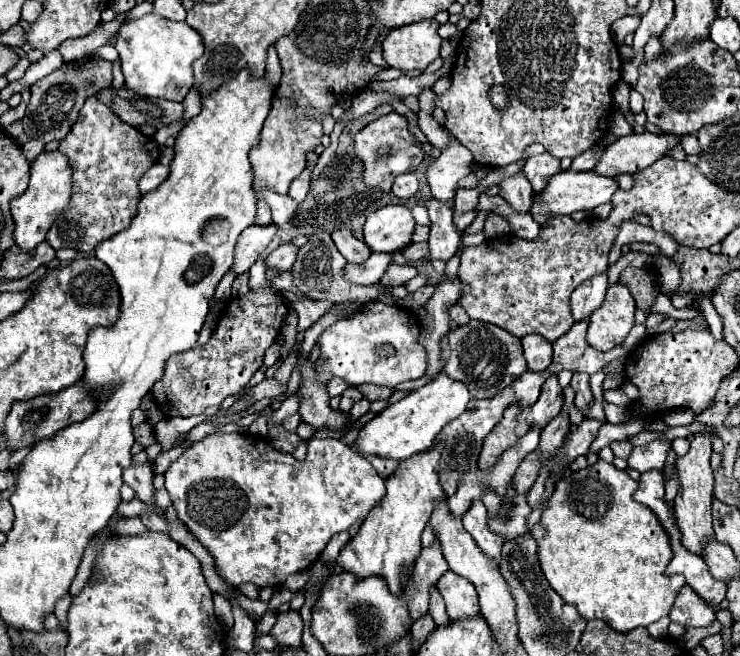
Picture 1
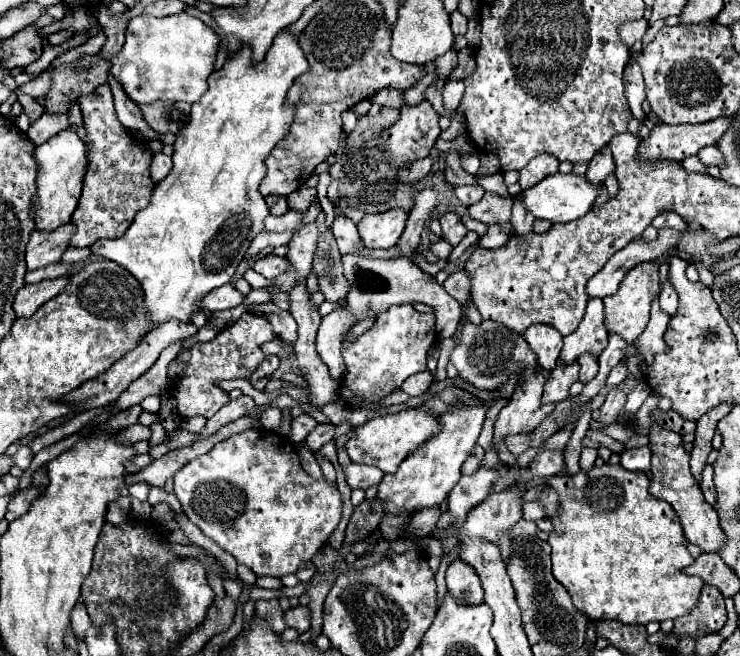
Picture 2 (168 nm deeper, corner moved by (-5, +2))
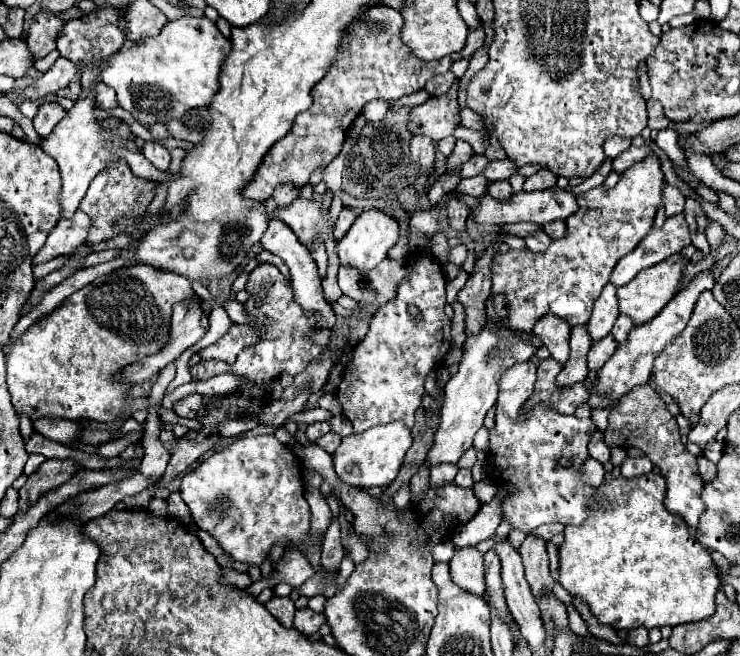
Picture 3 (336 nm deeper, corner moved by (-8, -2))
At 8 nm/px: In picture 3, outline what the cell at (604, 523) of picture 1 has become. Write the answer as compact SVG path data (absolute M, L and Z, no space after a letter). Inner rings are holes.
M650 472L640 478L612 478L596 488L596 498L590 502L588 518L578 528L564 528L564 544L558 548L558 582L576 598L590 606L592 616L600 624L616 630L630 628L662 628L686 622L698 622L714 614L714 594L720 588L718 572L708 550L694 540L686 522L680 516L666 512L662 500L666 480L662 474Z

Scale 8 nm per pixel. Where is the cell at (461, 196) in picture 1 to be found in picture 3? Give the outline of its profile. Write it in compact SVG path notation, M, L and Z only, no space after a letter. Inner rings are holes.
M478 174L478 176L474 176L474 178L464 178L460 184L458 184L458 192L460 194L470 194L470 196L476 196L476 198L480 198L484 192L486 192L486 186L488 186L488 180L482 176L482 174Z

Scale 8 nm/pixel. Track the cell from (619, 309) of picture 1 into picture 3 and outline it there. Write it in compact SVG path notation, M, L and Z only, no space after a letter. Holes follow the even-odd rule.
M674 254L674 256L670 256L670 260L664 260L662 264L656 264L656 266L650 266L650 268L638 272L632 282L628 282L626 286L618 288L618 294L616 296L618 296L620 314L626 314L628 318L632 318L632 324L634 326L648 324L654 316L658 316L658 312L676 294L676 288L680 284L680 276L682 276L682 270L684 270L686 264L688 264L688 260L684 256Z

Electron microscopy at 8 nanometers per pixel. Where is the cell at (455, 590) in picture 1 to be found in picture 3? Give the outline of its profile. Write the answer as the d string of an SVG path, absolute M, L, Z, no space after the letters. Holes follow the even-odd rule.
M458 548L454 558L450 560L450 576L452 582L458 584L462 590L484 596L484 568L482 568L482 554L470 548Z

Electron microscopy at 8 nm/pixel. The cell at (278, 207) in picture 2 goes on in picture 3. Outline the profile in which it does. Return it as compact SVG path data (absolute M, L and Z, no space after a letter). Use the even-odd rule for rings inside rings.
M282 186L282 188L276 188L274 190L274 196L272 196L278 204L278 208L288 208L292 204L292 200L298 198L298 188L290 188L290 186Z

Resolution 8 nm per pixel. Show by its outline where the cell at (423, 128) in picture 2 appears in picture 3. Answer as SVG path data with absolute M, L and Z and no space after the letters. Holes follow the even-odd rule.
M454 92L426 100L424 104L412 108L408 118L410 134L428 136L432 138L432 142L450 136L458 124L460 124L460 108Z

